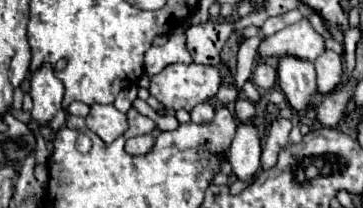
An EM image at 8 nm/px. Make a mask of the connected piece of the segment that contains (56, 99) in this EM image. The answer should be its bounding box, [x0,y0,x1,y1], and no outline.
[31,65,63,125]

